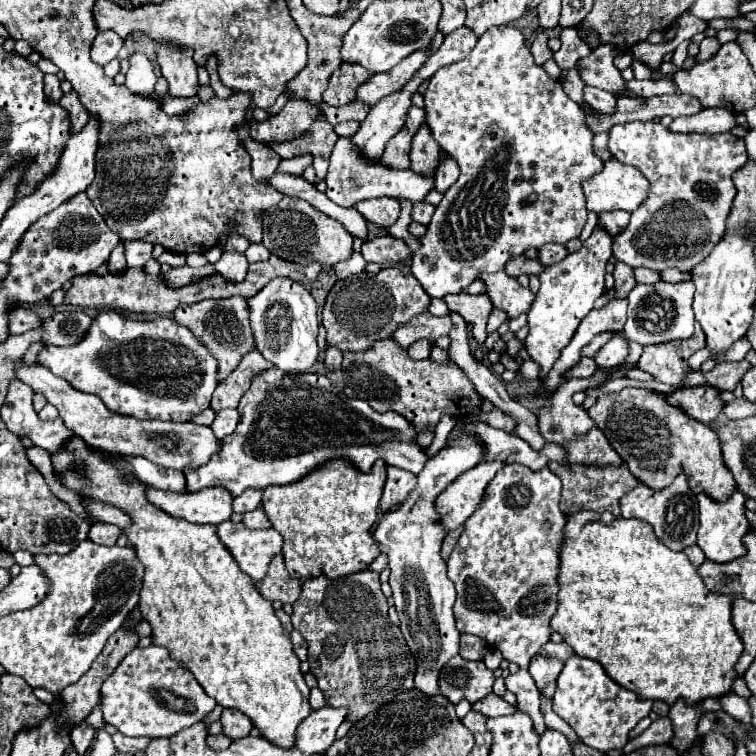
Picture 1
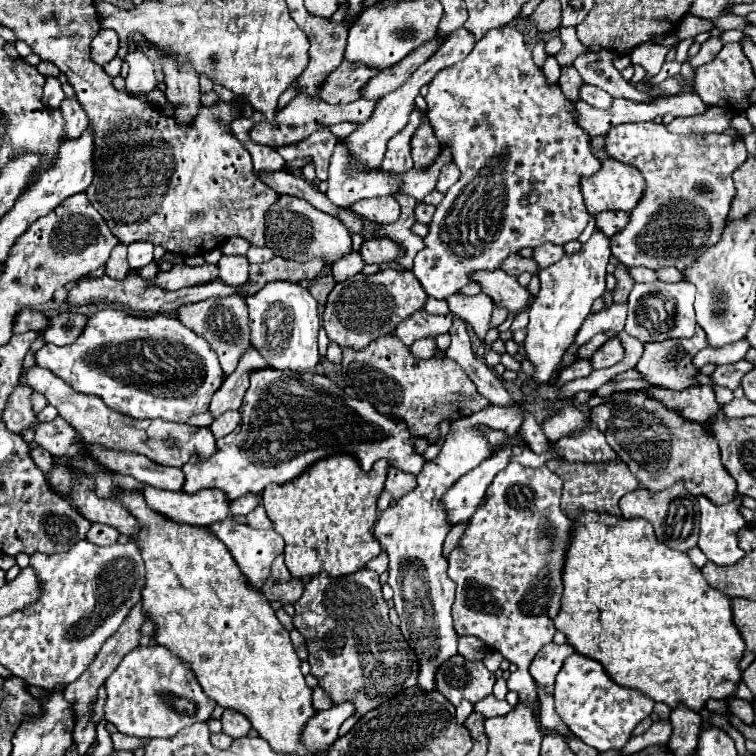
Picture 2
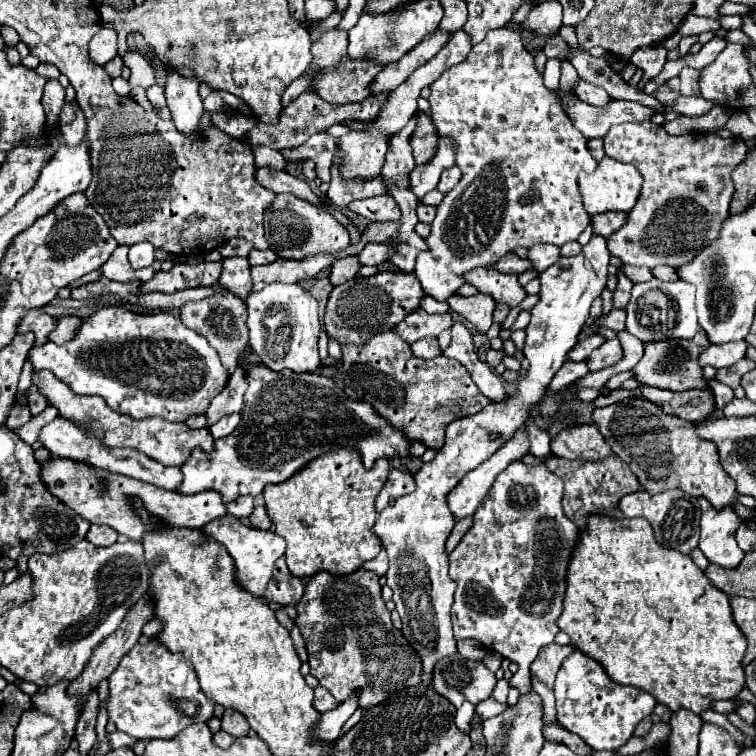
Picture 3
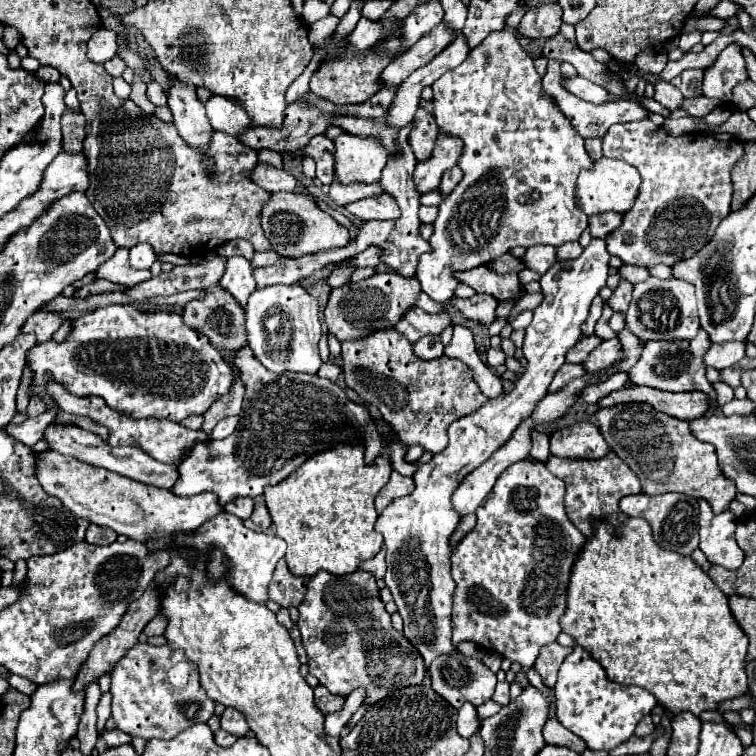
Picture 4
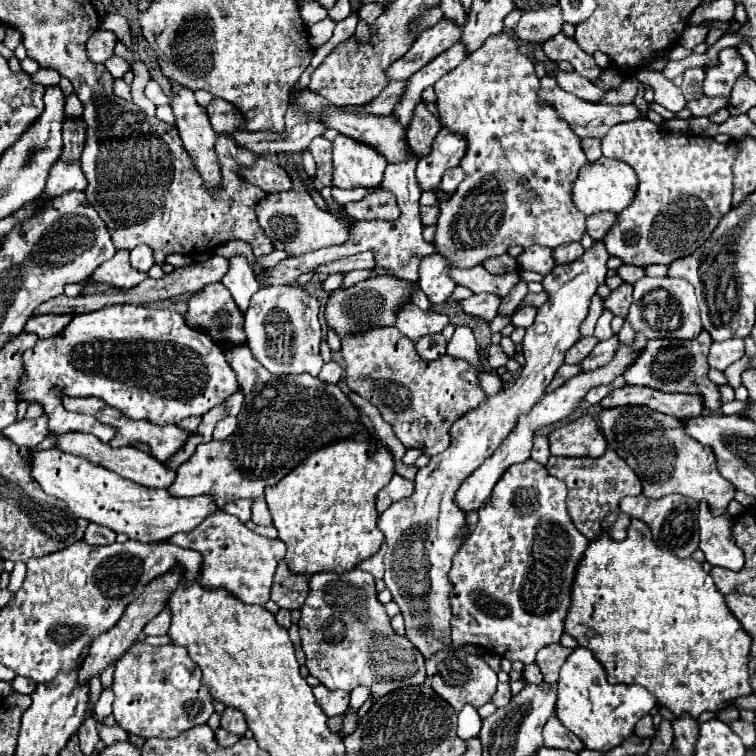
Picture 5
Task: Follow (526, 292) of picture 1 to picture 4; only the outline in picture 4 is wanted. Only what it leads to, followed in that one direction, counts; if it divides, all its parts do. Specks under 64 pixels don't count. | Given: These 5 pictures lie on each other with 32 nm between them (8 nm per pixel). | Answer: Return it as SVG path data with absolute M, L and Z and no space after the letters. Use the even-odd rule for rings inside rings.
M478 266L466 272L458 272L456 278L462 284L472 286L476 292L494 296L498 302L518 302L522 296L518 274L498 274L488 266Z

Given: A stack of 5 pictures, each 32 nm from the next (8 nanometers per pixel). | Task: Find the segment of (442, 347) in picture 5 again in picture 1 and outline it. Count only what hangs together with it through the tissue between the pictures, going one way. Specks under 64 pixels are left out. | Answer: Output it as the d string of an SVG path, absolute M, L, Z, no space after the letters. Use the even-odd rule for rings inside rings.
M418 340L418 342L414 342L406 352L410 352L410 356L412 356L414 360L424 360L424 358L428 358L428 354L430 354L430 346L432 346L430 340Z

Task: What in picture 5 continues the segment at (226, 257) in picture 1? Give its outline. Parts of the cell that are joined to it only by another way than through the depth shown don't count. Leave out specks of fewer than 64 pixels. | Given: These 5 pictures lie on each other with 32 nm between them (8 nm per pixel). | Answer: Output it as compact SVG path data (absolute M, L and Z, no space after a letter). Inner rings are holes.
M232 256L226 276L222 278L222 284L230 290L234 302L242 312L246 312L252 294L260 288L254 276L254 270L250 262L244 256Z

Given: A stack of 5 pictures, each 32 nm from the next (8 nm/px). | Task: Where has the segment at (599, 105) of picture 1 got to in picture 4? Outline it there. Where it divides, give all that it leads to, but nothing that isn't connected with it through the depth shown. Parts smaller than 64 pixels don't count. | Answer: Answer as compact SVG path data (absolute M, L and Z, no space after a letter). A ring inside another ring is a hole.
M576 76L576 78L570 80L570 82L566 82L564 88L566 88L568 92L572 92L574 96L578 96L578 98L582 98L582 100L586 100L586 102L592 102L592 104L596 104L596 106L608 102L608 92L606 92L602 86L596 86L596 84L588 82L588 80L580 78L580 76Z

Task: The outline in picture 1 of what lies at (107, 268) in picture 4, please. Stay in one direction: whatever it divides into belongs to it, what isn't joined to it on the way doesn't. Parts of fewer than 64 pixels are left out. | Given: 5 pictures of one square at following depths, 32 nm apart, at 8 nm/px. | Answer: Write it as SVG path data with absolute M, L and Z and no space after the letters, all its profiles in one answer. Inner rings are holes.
M118 244L112 250L112 254L108 258L108 266L110 266L110 272L114 272L114 274L126 270L126 260L124 260L124 248L122 248L122 244Z

